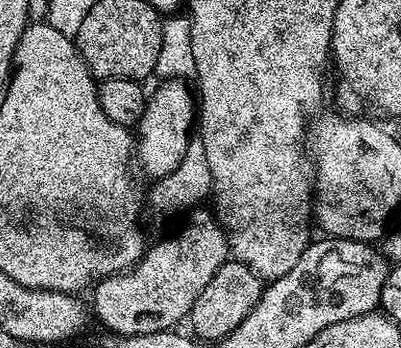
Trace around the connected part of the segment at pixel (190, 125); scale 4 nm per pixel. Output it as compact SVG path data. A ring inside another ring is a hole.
M164 79L156 90L147 94L142 105L138 136L134 141L134 157L144 168L148 179L165 177L182 163L182 155L186 155L186 147L194 140L194 126L198 121L198 101L180 79Z

